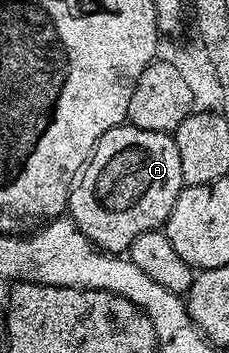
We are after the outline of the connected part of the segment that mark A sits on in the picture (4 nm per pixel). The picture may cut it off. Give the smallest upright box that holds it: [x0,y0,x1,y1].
[68,123,183,255]

